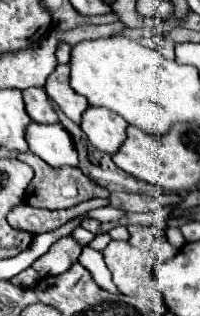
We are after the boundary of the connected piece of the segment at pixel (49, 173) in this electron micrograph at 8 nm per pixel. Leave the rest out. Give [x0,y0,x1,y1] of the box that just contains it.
[19,153,109,209]

